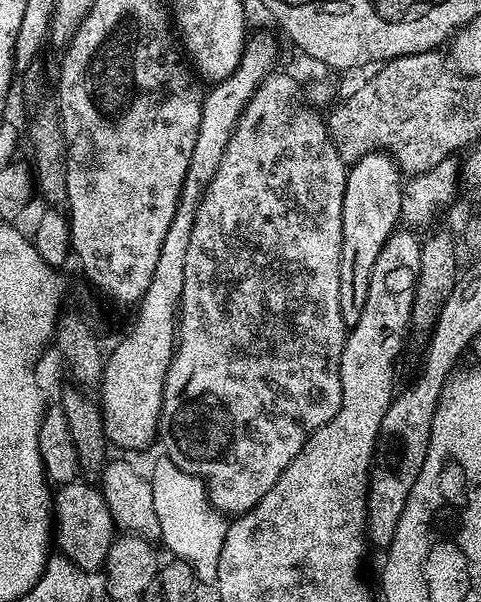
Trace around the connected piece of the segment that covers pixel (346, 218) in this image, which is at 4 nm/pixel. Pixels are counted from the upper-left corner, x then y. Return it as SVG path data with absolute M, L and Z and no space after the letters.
M375 151L349 166L342 208L342 250L340 251L340 311L349 327L360 319L364 299L368 299L368 279L380 247L402 221L402 190L404 174L388 153Z

